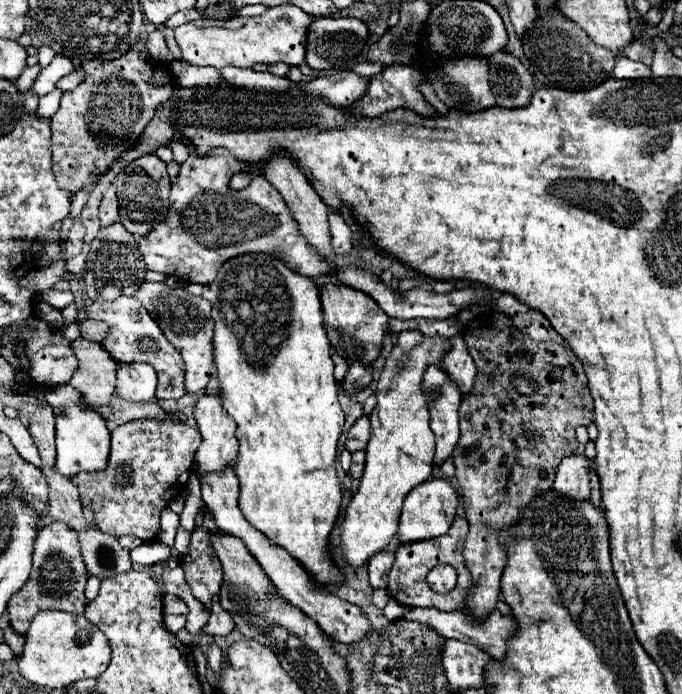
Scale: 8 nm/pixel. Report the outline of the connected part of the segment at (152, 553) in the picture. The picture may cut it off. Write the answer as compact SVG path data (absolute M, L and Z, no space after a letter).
M159 541L145 543L131 551L133 563L139 563L139 565L155 565L159 561L169 561L169 555L171 555L171 549L167 545L161 545Z

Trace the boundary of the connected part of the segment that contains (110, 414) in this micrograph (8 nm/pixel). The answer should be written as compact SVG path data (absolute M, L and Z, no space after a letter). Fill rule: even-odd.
M117 393L111 395L107 405L91 407L91 409L97 411L107 421L107 425L111 429L121 425L121 423L127 423L131 419L141 419L141 417L164 419L167 416L167 413L157 405L157 401L149 401L149 403L137 405L133 401L121 399Z

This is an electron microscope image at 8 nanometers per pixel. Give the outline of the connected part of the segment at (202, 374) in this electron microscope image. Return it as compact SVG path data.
M141 281L133 297L141 301L145 309L149 309L149 315L157 321L169 343L181 353L185 361L185 391L197 393L205 389L213 371L213 319L209 301L191 295L183 287L171 289L165 283L151 281Z

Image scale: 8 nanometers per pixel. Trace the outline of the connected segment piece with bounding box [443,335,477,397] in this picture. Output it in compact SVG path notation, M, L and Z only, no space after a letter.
M461 335L453 337L451 343L453 343L453 347L443 359L443 369L449 373L449 377L453 377L453 381L461 389L461 397L465 397L465 393L469 393L469 389L473 389L477 369L473 365L473 359L471 359Z

